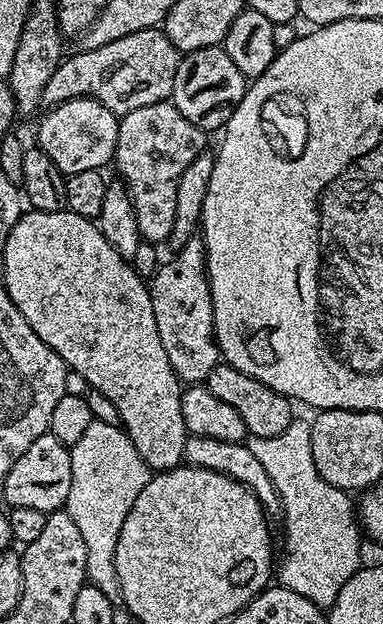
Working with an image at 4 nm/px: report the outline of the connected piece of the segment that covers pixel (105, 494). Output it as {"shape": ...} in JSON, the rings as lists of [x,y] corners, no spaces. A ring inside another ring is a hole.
{"shape":[[[92,419],[89,429],[69,448],[73,481],[69,481],[69,497],[65,509],[74,524],[85,537],[87,554],[87,583],[95,586],[109,597],[112,605],[123,598],[121,585],[115,568],[117,541],[133,501],[141,494],[141,489],[152,477],[147,462],[137,453],[133,441],[122,426],[105,425],[105,421]]]}

